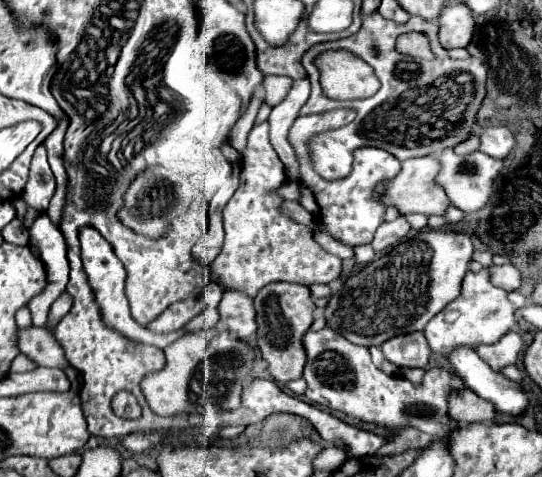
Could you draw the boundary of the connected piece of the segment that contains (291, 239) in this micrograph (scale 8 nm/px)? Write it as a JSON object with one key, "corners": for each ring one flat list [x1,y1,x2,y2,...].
{"corners":[[268,123,256,125,248,135,248,145,242,155,242,173,240,187,236,191,236,203,228,203,224,207,226,241,212,265,222,289,236,287,254,297,264,285,272,281,312,285,330,283,340,277,340,259,322,251,306,227,296,225,278,211,282,199,272,195,272,191,280,187,284,179,284,165,270,145]]}

